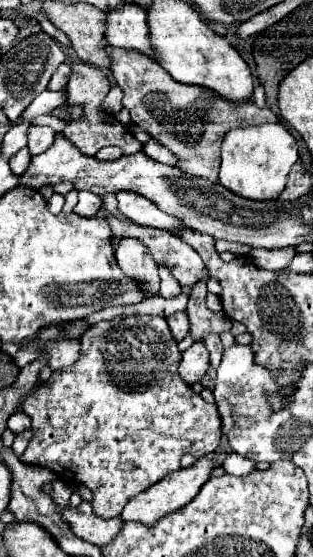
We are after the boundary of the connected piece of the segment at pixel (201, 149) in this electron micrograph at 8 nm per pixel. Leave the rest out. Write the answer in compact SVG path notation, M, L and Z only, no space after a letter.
M109 47L107 53L111 55L111 73L125 93L123 97L123 107L131 113L131 121L147 131L155 141L165 145L175 157L177 157L177 167L191 175L191 177L203 177L211 183L219 183L219 165L221 165L221 141L229 129L235 127L249 127L249 125L261 125L269 121L277 121L275 113L271 109L259 109L255 103L231 103L219 97L215 91L205 89L205 87L193 87L193 85L183 85L175 83L175 79L151 57L147 59L139 51L133 49L115 49Z

